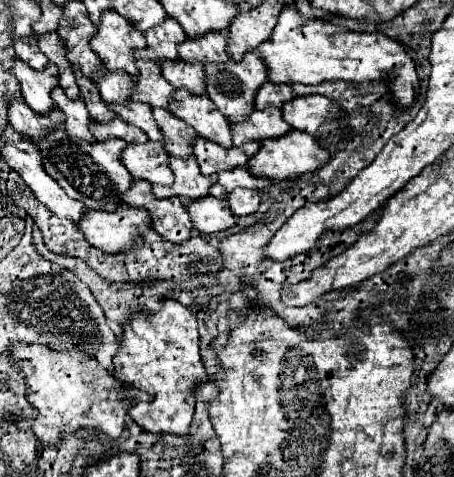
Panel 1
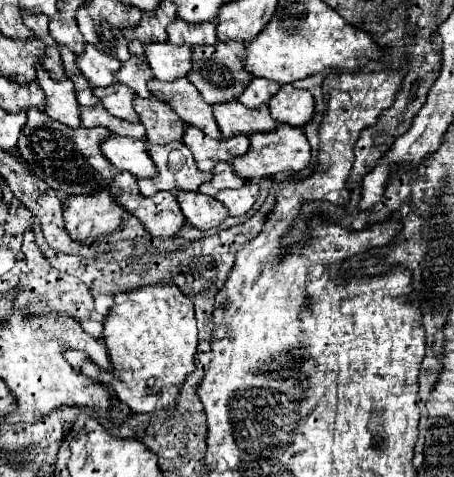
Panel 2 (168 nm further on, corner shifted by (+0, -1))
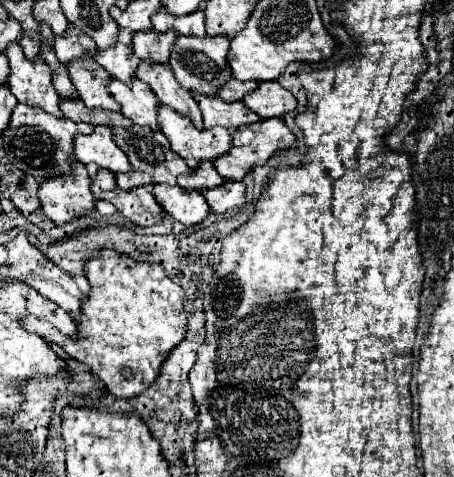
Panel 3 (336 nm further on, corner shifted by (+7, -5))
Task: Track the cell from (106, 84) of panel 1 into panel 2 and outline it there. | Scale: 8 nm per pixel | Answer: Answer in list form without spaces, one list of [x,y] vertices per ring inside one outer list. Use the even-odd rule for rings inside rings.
[[[85,45],[85,53],[77,57],[77,65],[81,73],[89,79],[89,83],[101,89],[115,83],[115,73],[121,67],[121,63],[115,57],[99,53],[93,45]]]

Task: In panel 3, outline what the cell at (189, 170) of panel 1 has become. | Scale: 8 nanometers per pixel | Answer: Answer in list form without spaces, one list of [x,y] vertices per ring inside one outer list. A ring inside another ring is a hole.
[[[132,125],[128,129],[112,127],[112,135],[116,137],[116,145],[120,145],[120,149],[124,149],[124,153],[128,155],[128,159],[132,163],[132,173],[118,173],[116,175],[116,185],[124,191],[130,191],[134,187],[148,187],[150,189],[156,183],[176,185],[178,175],[192,173],[192,169],[184,163],[184,159],[170,149],[168,139],[160,131],[152,131],[148,127]]]

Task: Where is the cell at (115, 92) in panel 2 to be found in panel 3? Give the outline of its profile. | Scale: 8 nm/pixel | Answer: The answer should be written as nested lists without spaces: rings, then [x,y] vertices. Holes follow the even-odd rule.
[[[80,57],[80,61],[70,61],[66,69],[76,91],[80,93],[80,99],[86,103],[86,107],[90,109],[102,107],[110,111],[120,111],[118,103],[106,89],[110,83],[108,81],[110,73],[106,73],[104,67],[96,65],[92,57]]]

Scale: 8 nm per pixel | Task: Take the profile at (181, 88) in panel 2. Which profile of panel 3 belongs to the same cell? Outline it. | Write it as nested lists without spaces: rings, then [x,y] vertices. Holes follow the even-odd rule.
[[[140,61],[136,67],[136,77],[150,85],[160,103],[176,109],[182,115],[188,115],[192,123],[202,129],[200,109],[190,91],[186,91],[174,77],[168,65],[154,65],[154,61]]]

